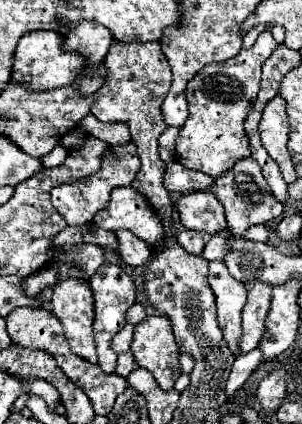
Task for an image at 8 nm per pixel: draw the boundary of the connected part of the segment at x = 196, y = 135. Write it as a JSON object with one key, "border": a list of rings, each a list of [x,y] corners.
{"border":[[[259,36],[249,50],[241,50],[235,58],[227,62],[205,66],[187,84],[189,118],[181,128],[177,138],[177,160],[191,168],[201,170],[209,176],[221,176],[239,158],[249,156],[249,140],[243,130],[243,122],[255,102],[259,90],[259,76],[263,62],[271,56],[277,42],[271,36]]]}

